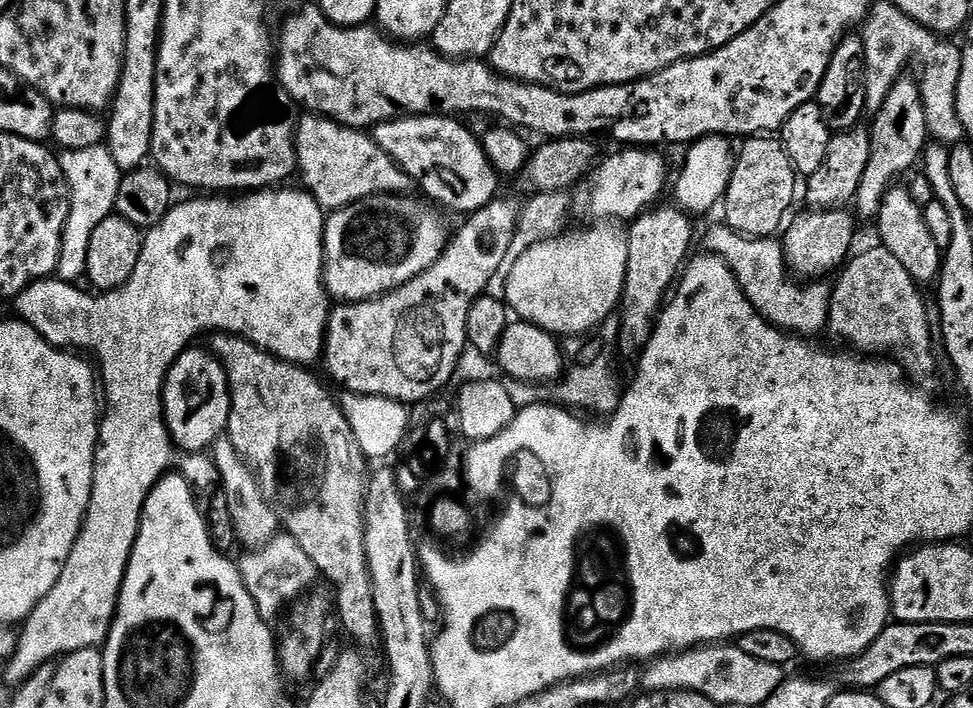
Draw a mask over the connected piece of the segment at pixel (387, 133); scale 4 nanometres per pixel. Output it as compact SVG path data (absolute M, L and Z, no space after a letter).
M406 116L398 120L388 120L374 129L376 145L406 174L410 174L413 185L425 192L429 201L435 202L441 209L449 208L452 212L471 214L482 210L490 201L497 199L496 187L502 183L494 166L486 158L483 143L459 119L451 116Z

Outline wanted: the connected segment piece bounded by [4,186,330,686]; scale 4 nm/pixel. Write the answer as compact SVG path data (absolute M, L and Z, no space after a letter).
M288 187L252 190L237 195L240 196L237 200L231 200L233 197L228 194L204 194L201 200L173 203L166 218L158 226L147 229L138 266L134 266L134 274L130 274L121 288L93 294L76 288L80 286L75 283L49 278L33 280L14 298L19 319L31 324L47 344L61 350L89 348L96 355L106 407L100 421L100 440L96 443L96 468L92 471L88 512L58 582L54 582L50 594L23 621L20 641L4 672L13 686L23 684L43 664L52 664L74 650L95 648L107 640L140 529L144 503L154 485L171 469L168 467L172 464L174 441L164 421L164 381L173 362L195 341L192 339L203 332L243 336L271 356L301 366L312 366L323 357L324 333L330 315L330 297L324 287L326 212L311 192Z

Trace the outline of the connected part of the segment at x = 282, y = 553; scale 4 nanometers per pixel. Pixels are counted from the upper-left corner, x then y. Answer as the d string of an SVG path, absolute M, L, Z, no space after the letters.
M281 532L276 538L271 537L239 561L240 576L247 592L254 598L259 614L264 620L272 622L304 593L307 593L318 580L316 564L310 560L306 550L298 545L297 539L287 532Z

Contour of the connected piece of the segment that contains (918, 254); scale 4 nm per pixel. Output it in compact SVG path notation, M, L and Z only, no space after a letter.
M894 186L882 198L882 206L878 210L874 221L876 232L880 235L879 243L894 258L898 258L899 264L910 274L910 278L916 281L917 285L925 286L937 279L942 271L942 250L938 242L934 242L934 237L930 235L930 230L926 230L926 218L924 209L909 194L907 187Z

